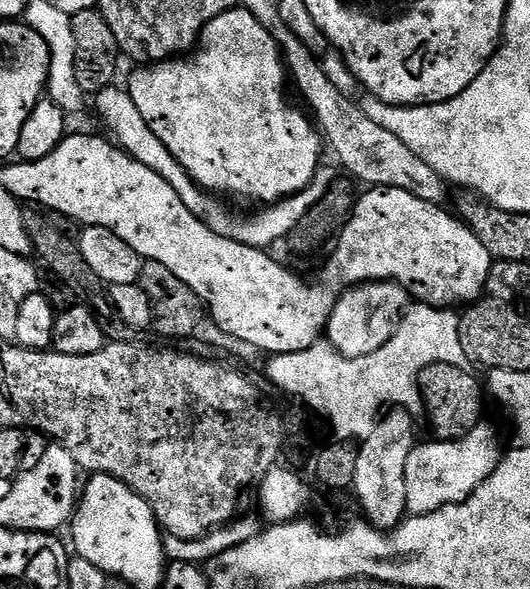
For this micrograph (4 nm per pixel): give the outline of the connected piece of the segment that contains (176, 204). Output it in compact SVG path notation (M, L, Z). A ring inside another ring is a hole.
M66 134L60 143L49 156L43 157L37 162L30 162L29 169L29 199L30 204L41 205L37 203L45 203L44 210L49 213L53 211L62 211L69 219L81 223L85 227L106 227L111 229L111 233L115 233L115 237L123 237L123 241L127 241L127 245L131 245L131 249L135 249L135 253L139 253L142 260L159 261L159 265L164 265L166 269L171 269L171 273L175 273L175 277L179 277L179 281L183 281L183 285L187 285L187 289L191 289L191 293L195 293L195 297L199 297L202 304L207 308L207 315L213 318L213 323L225 335L230 335L233 339L238 339L241 343L246 343L249 347L254 347L257 351L266 351L266 356L286 355L287 353L299 353L303 349L311 349L318 346L322 342L323 336L326 334L326 327L332 310L335 309L336 303L341 299L341 295L349 288L357 287L363 283L371 282L395 282L399 284L403 290L407 291L410 296L418 303L425 303L428 307L443 307L446 309L460 308L460 303L464 305L472 305L485 294L485 282L491 273L494 265L494 257L491 253L487 253L483 241L479 241L479 237L475 237L475 233L452 210L444 211L444 206L436 203L428 203L419 197L415 197L415 193L407 193L407 189L395 189L394 187L374 187L370 186L365 196L358 198L353 204L353 214L350 215L345 226L341 228L336 236L335 242L332 244L333 252L329 255L329 260L321 267L321 272L314 279L300 279L293 271L288 271L281 263L276 263L269 256L268 250L259 247L248 247L234 239L227 237L219 237L219 233L215 233L206 223L199 221L199 217L195 217L195 213L191 213L191 209L187 209L187 205L183 205L183 201L179 201L179 193L175 193L175 189L171 189L171 185L167 185L167 181L163 181L163 177L159 177L159 173L155 173L151 169L147 169L147 165L143 165L139 161L132 159L127 152L122 151L120 146L108 143L105 139L100 139L97 135L72 135Z

